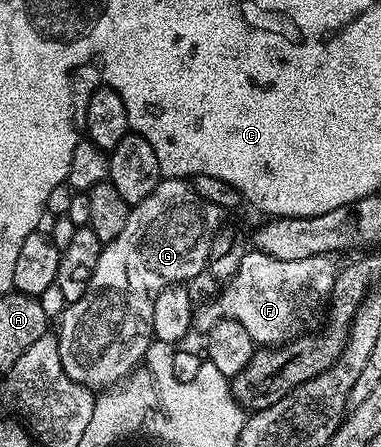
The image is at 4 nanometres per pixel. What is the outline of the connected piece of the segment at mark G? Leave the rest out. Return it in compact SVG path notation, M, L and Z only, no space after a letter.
M163 178L144 202L130 208L124 230L113 240L103 243L100 262L96 262L96 274L92 274L92 282L88 282L84 298L67 304L57 321L60 362L64 374L68 374L72 382L91 390L109 390L123 383L145 360L148 346L155 339L152 310L156 306L156 298L160 298L168 286L186 284L207 271L213 238L224 224L222 216L223 209L200 198L196 189L182 178Z

